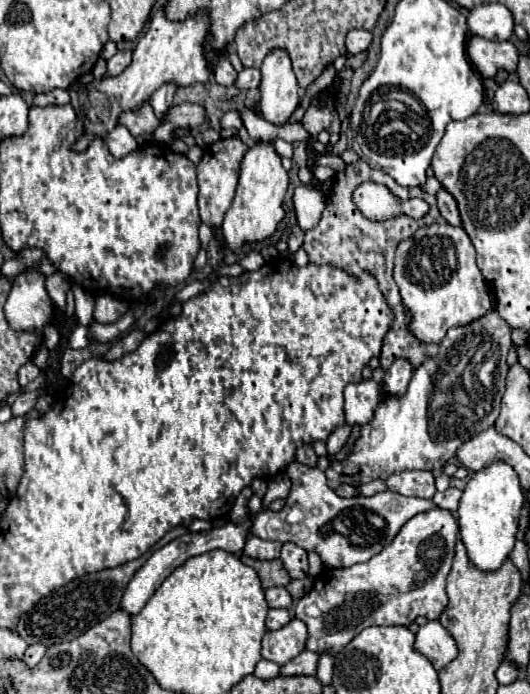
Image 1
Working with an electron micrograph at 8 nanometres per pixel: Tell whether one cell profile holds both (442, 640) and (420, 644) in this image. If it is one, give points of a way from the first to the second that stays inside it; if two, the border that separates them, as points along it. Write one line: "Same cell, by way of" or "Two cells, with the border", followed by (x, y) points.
Same cell, by way of (431, 635)

